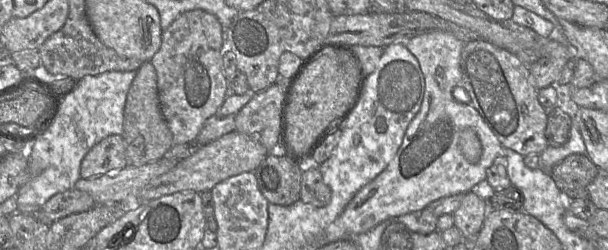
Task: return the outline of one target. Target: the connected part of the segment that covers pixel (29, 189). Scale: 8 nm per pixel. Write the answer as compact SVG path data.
M108 71L86 75L74 89L61 96L61 104L51 127L31 145L28 158L30 180L17 194L17 211L37 213L52 196L74 188L80 178L80 166L90 149L110 135L123 136L126 97L137 71Z

